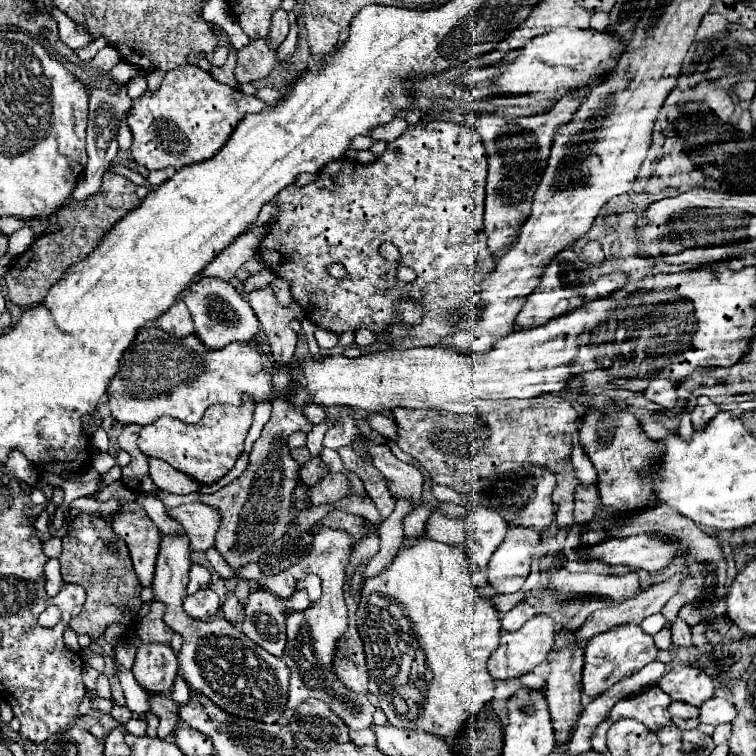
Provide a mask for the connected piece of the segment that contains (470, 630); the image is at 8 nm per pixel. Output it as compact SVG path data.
M418 538L412 546L400 548L396 558L378 576L364 580L360 596L358 596L356 626L358 626L358 632L360 632L362 642L364 642L364 650L366 650L366 664L368 664L368 678L370 678L368 690L378 700L378 706L384 710L390 724L410 728L410 730L418 728L418 730L430 732L430 734L440 736L440 738L456 736L462 730L462 726L466 724L466 720L470 716L474 716L476 712L480 712L480 708L488 700L494 698L494 680L486 670L486 660L492 654L492 650L498 646L498 640L502 634L502 618L500 618L500 612L496 610L496 606L492 604L492 598L480 596L480 590L474 586L472 576L470 576L472 566L474 564L466 560L464 546L450 546L450 544L436 542L432 538Z

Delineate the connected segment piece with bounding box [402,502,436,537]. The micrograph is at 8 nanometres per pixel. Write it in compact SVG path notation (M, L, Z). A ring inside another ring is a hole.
M424 502L420 508L410 512L402 522L404 534L407 537L422 535L425 530L425 524L435 509L436 507L431 503Z

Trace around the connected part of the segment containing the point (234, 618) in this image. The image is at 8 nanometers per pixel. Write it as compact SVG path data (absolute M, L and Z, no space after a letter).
M227 592L226 599L221 607L225 619L231 623L242 623L245 617L244 609L240 606L239 601L234 593Z

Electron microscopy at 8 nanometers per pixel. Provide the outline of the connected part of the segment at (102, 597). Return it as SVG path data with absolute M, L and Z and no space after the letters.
M78 514L68 524L68 532L62 538L62 554L58 560L62 566L62 580L82 584L88 594L84 610L70 620L70 628L78 636L88 634L90 638L98 638L112 622L124 622L130 632L134 630L134 616L142 604L142 584L134 572L124 540L112 532L110 524L104 518Z

